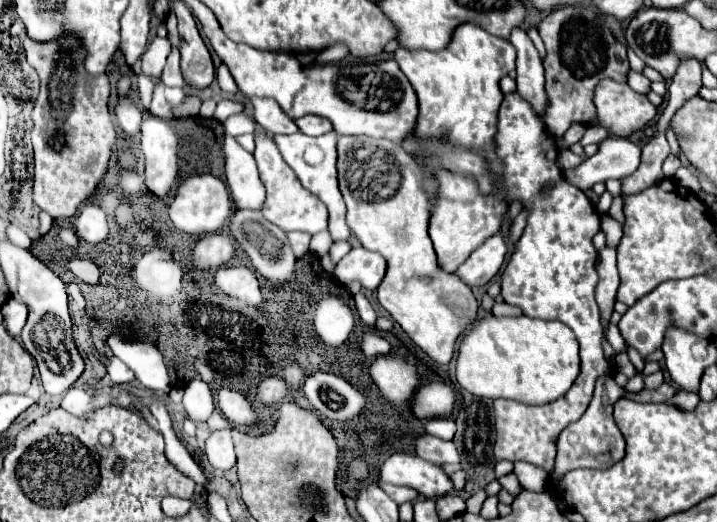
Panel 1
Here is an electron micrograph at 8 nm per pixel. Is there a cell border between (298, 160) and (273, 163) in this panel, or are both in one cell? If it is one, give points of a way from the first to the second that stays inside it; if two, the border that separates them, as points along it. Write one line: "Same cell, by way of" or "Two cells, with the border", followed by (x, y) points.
Two cells, with the border (278, 148), (279, 154), (292, 168), (300, 183), (305, 187), (305, 190), (311, 191), (327, 207), (329, 213), (327, 230)

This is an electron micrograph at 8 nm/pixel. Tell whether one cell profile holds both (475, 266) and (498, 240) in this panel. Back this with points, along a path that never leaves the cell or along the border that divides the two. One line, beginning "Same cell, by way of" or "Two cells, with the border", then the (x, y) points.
Same cell, by way of (480, 266)

